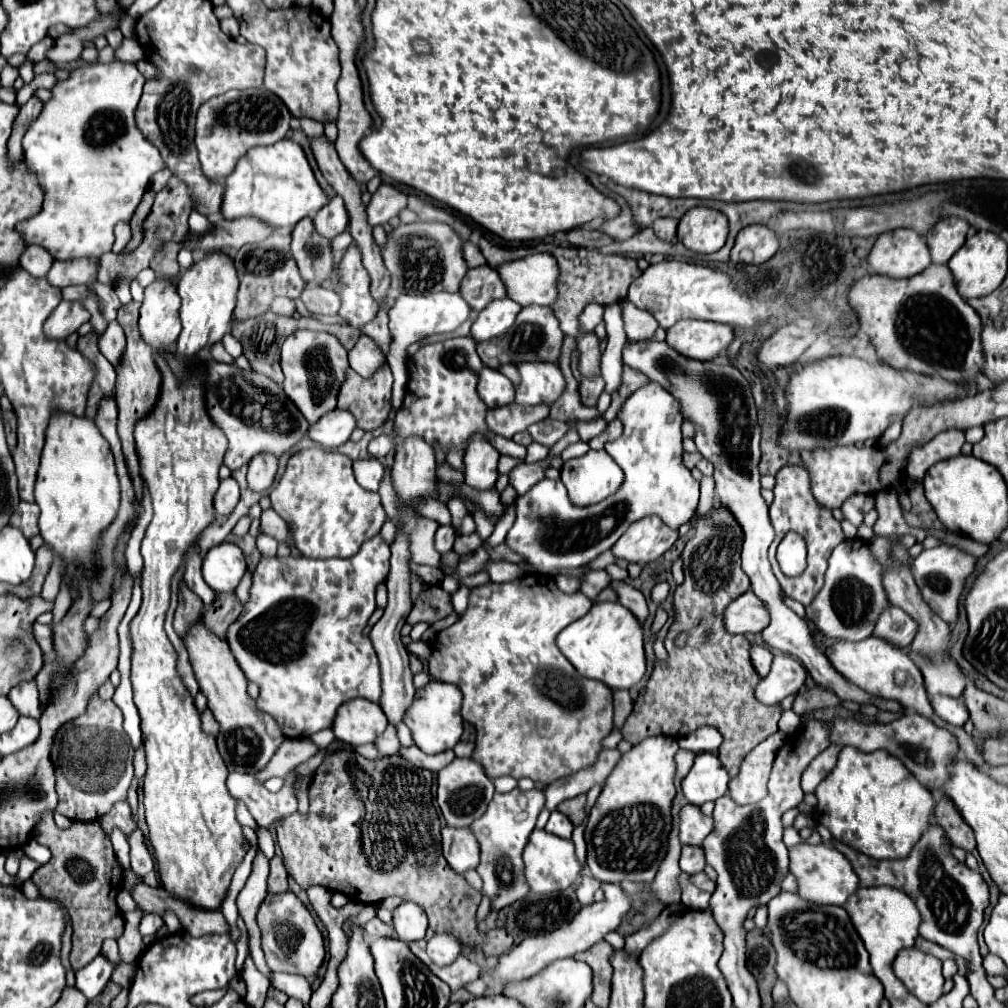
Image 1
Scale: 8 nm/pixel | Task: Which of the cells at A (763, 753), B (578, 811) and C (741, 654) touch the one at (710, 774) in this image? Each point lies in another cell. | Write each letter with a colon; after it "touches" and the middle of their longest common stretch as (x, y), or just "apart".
A: touches (728, 785)
B: apart
C: touches (723, 765)

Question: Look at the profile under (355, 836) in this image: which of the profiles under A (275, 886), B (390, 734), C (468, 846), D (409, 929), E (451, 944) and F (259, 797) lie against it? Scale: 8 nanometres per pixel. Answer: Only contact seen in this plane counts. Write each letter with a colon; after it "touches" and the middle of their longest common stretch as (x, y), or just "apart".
A: touches (285, 867)
B: touches (389, 754)
C: touches (444, 855)
D: touches (421, 907)
E: touches (456, 938)
F: touches (286, 815)

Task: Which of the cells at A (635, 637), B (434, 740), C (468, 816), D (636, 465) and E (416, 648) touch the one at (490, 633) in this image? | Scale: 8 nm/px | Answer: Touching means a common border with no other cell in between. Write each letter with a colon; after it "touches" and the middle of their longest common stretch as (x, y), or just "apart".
A: touches (568, 658)
B: touches (458, 688)
C: touches (482, 768)
D: touches (543, 574)
E: touches (430, 652)

